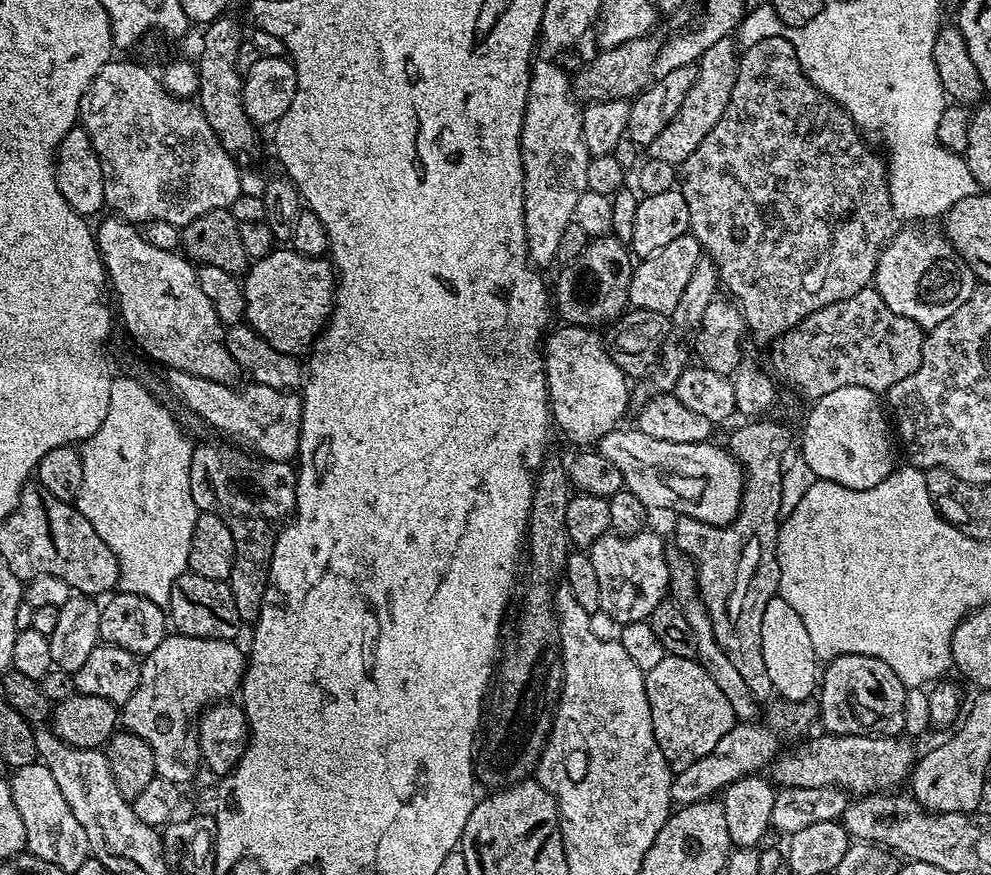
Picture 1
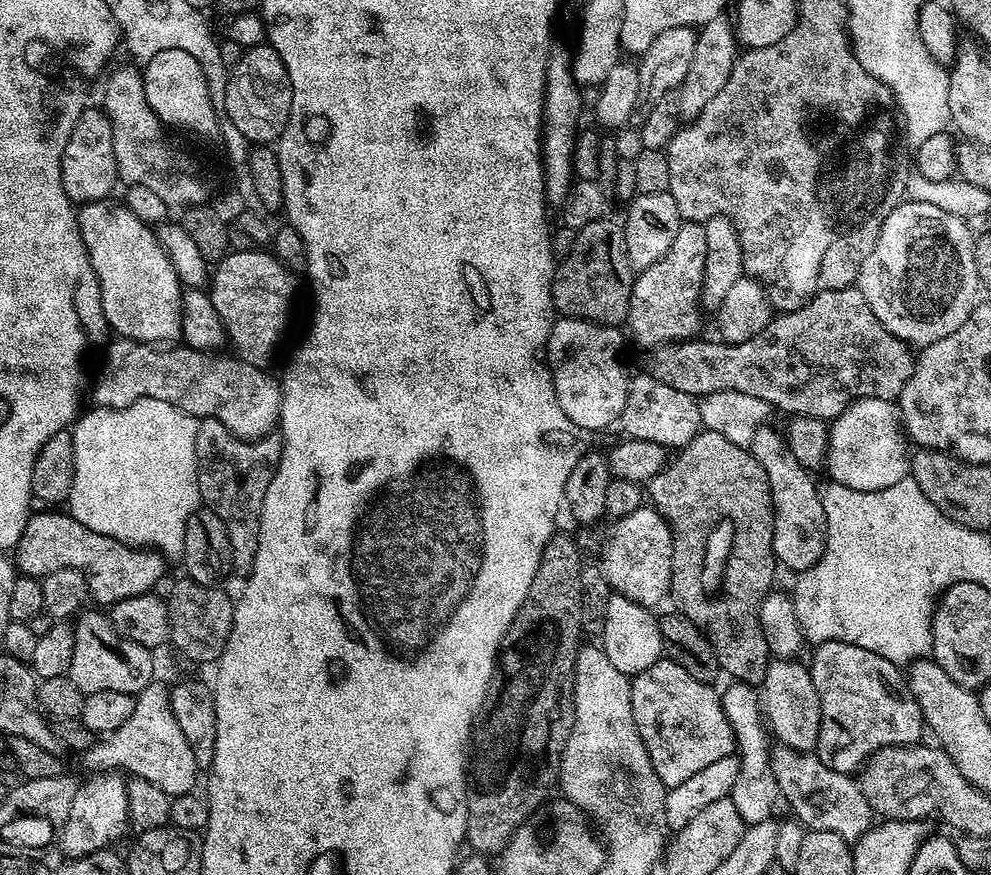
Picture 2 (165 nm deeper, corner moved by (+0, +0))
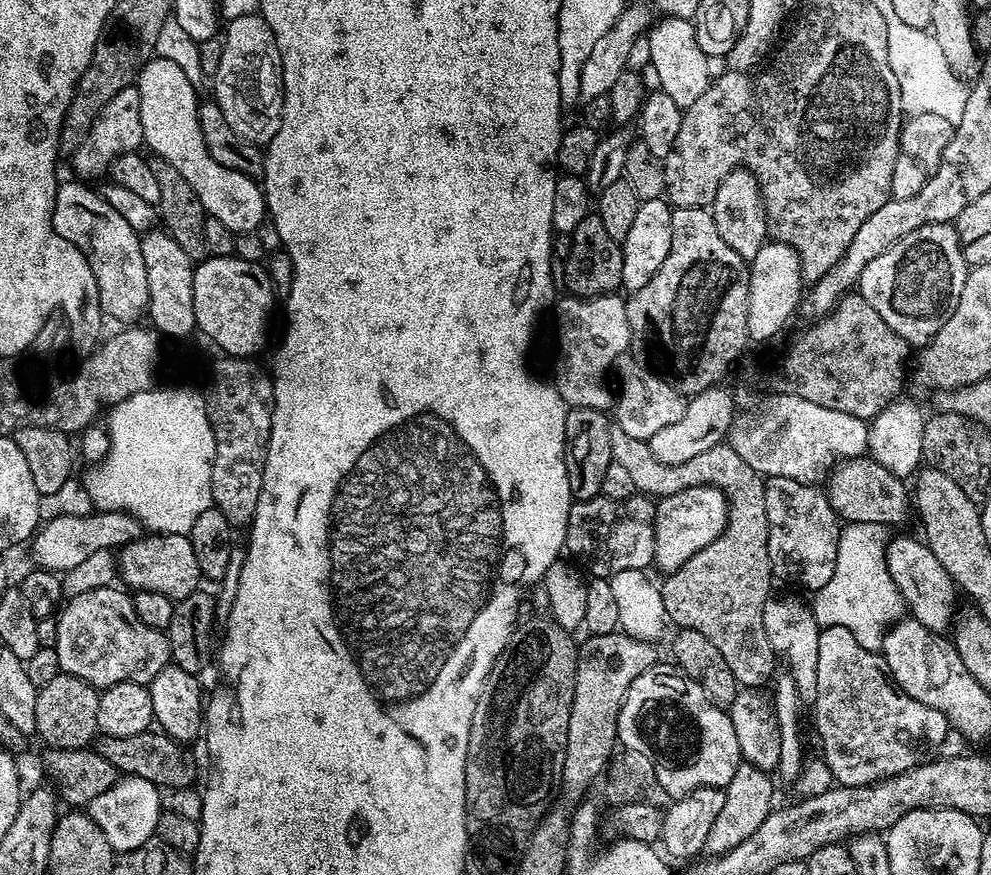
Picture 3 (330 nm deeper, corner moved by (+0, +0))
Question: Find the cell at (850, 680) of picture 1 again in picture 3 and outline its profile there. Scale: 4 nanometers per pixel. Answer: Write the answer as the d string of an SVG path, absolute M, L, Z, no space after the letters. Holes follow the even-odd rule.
M842 626L820 629L817 674L816 732L820 735L820 752L837 785L857 788L876 784L941 755L940 747L950 733L948 719L903 692L888 673L883 655L863 648L850 630Z

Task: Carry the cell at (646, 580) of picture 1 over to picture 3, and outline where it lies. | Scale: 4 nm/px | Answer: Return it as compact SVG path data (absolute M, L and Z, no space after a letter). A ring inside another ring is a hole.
M703 484L698 487L687 487L686 490L676 491L672 495L663 497L656 507L655 518L655 558L653 563L659 567L661 573L667 574L678 570L684 565L690 557L700 549L704 549L718 538L718 534L725 528L725 522L728 520L728 500L724 495L723 489L712 485Z

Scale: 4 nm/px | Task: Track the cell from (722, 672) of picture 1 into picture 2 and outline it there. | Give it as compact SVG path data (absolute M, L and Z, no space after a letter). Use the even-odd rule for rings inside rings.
M776 746L771 749L774 778L783 803L792 806L791 812L805 829L829 831L844 840L856 842L866 835L874 823L872 807L862 794L859 783L849 773L830 770L812 752L796 752Z

